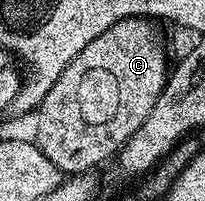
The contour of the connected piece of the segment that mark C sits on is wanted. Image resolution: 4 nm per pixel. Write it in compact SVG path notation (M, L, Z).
M123 18L116 22L102 36L94 36L78 56L58 76L54 88L46 92L34 111L36 117L36 135L34 141L46 160L60 169L61 175L86 174L95 171L108 157L123 148L130 136L138 132L140 125L150 116L150 108L164 91L170 73L170 62L164 55L164 46L160 43L160 34L147 18Z

